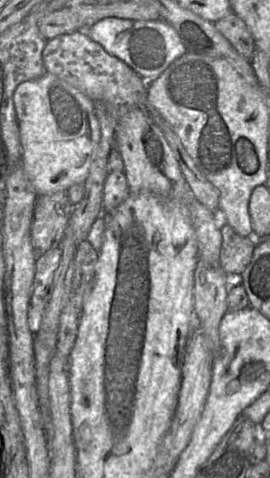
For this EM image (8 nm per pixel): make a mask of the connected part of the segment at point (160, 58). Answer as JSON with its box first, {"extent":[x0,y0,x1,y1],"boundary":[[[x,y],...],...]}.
{"extent":[85,17,187,82],"boundary":[[[107,17],[96,22],[85,32],[108,54],[129,65],[147,82],[157,79],[171,63],[187,52],[178,32],[163,19],[130,20]]]}

